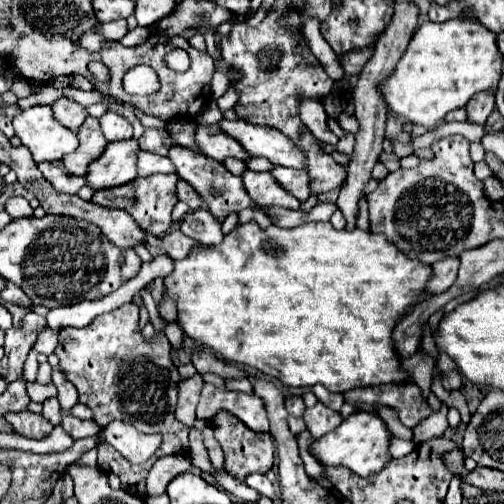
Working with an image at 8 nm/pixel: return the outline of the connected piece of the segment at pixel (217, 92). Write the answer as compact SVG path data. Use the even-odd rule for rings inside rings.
M215 70L211 80L211 98L217 100L227 91L230 86L230 81L223 73Z

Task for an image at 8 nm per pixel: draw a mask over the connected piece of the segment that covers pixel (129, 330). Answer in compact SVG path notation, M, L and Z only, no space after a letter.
M125 303L123 307L103 313L95 317L87 327L75 329L75 327L65 327L59 333L59 345L55 349L55 355L59 357L59 365L63 375L77 387L79 391L79 401L85 403L93 413L107 415L109 419L123 419L131 425L135 425L143 433L161 433L163 435L163 445L157 449L157 453L145 461L143 465L107 465L99 463L103 471L113 471L121 479L121 489L135 495L135 497L145 497L145 479L151 469L151 465L165 455L177 455L189 449L189 427L183 425L181 421L175 419L175 403L177 403L177 383L181 381L177 367L173 365L169 357L169 341L165 335L153 337L151 341L145 341L141 333L137 333L137 323L139 323L139 307L135 303Z

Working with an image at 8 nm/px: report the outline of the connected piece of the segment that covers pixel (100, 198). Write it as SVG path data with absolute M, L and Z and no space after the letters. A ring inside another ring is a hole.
M177 175L137 177L133 183L95 191L93 203L125 209L133 215L153 215L153 221L167 221L171 225L171 211L177 203L177 179Z

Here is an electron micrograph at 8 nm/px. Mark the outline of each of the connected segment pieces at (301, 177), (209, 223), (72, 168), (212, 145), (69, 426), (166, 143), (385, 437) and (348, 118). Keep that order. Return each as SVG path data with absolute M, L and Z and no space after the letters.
M273 167L273 177L293 195L297 195L297 199L307 201L311 197L311 177L305 171L297 171L297 169L289 169L289 167Z
M205 209L187 213L179 229L203 245L219 245L223 241L221 223L217 223L217 219L213 219L213 215Z
M89 117L85 121L85 127L81 127L81 131L77 131L79 137L79 149L73 151L73 155L65 155L63 165L71 175L85 175L87 167L101 157L101 153L107 147L107 141L101 133L99 127L99 119Z
M197 125L195 139L197 139L201 151L205 155L209 155L211 159L217 159L219 163L223 163L227 157L235 157L241 161L251 159L251 155L241 147L241 143L235 141L231 135L227 135L221 127Z
M63 415L63 421L61 421L61 427L73 437L73 439L81 439L81 437L93 437L97 435L103 427L99 423L95 423L93 419L91 421L81 421L73 415Z
M145 129L143 137L139 139L141 143L141 149L143 151L149 151L149 153L159 153L159 155L167 155L171 145L173 145L173 139L167 131L163 129Z
M359 411L343 419L339 427L325 433L321 439L315 439L309 445L309 453L321 465L327 465L327 467L343 465L361 477L369 477L381 471L381 467L385 467L385 461L391 459L389 457L389 433L387 433L385 423L375 413Z
M342 112L338 116L337 122L346 132L356 134L359 131L359 122L354 115L347 115L347 113Z

